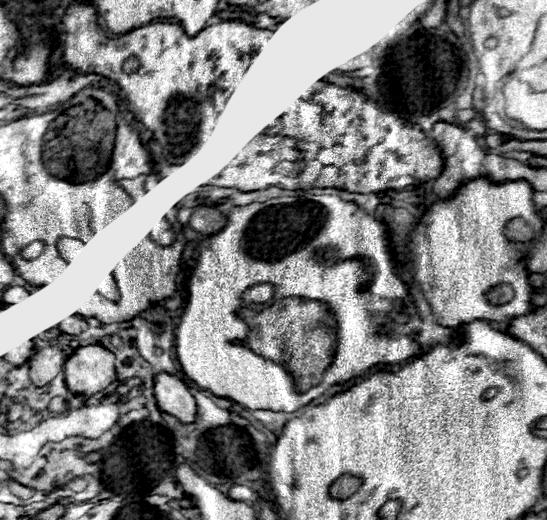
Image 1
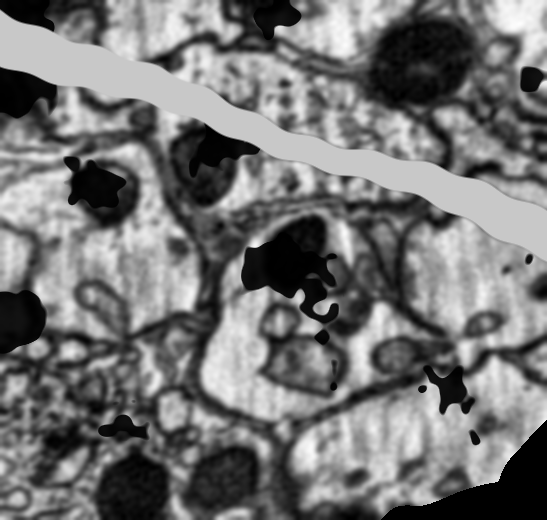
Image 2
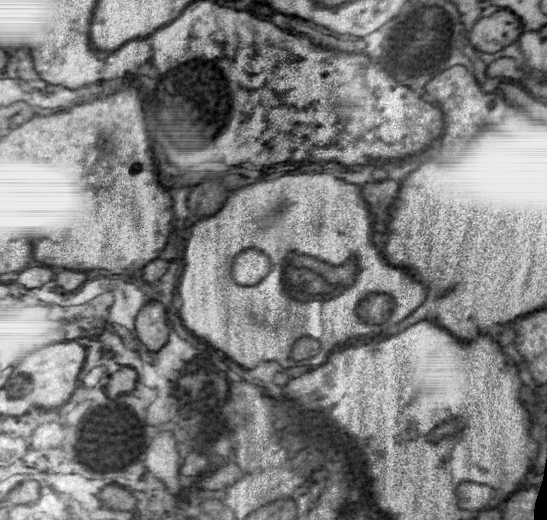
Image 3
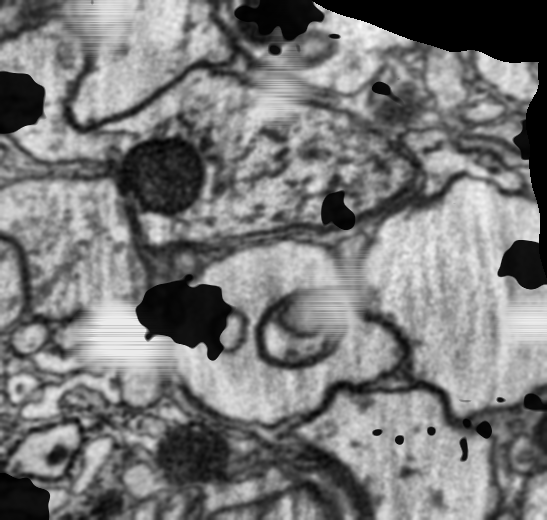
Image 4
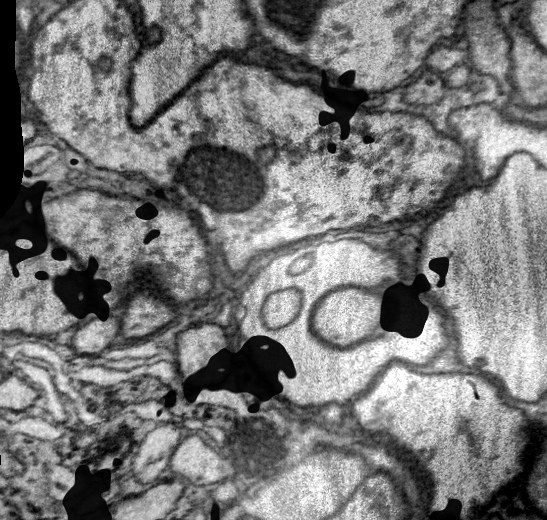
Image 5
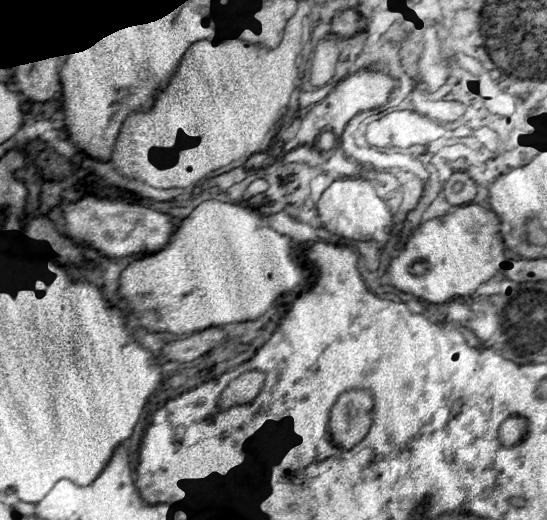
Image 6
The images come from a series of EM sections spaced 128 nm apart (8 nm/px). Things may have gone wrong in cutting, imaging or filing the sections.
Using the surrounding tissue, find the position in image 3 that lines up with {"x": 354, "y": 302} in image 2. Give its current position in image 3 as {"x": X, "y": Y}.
{"x": 342, "y": 249}

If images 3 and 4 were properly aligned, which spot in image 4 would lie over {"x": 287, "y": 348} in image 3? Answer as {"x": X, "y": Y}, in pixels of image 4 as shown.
{"x": 277, "y": 407}

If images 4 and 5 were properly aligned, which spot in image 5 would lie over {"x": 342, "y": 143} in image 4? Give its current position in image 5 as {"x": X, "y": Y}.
{"x": 397, "y": 147}

